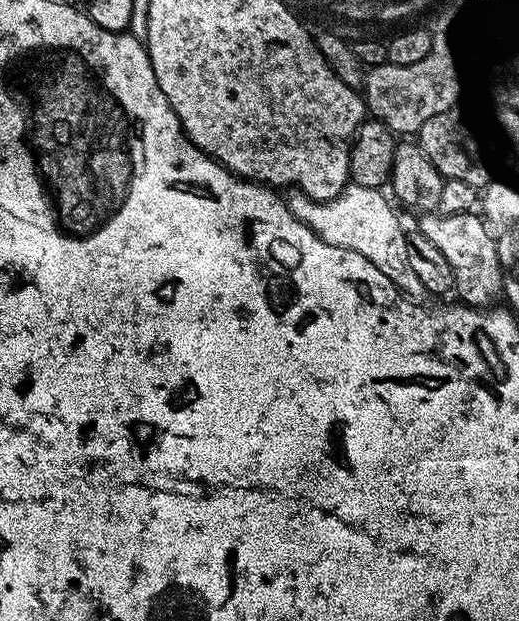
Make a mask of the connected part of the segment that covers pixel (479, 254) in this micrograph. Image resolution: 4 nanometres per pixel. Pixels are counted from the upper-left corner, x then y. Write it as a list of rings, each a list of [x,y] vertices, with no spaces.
[[[438,211],[424,212],[418,217],[417,231],[422,234],[429,242],[433,242],[433,246],[437,246],[437,250],[441,250],[441,254],[445,254],[445,262],[449,262],[449,266],[453,270],[453,278],[455,279],[454,291],[459,292],[459,296],[464,305],[468,308],[478,310],[487,310],[500,302],[503,295],[502,290],[502,270],[499,265],[499,249],[497,241],[487,233],[488,227],[478,215],[474,216],[474,211],[458,212],[453,216],[445,216]]]

